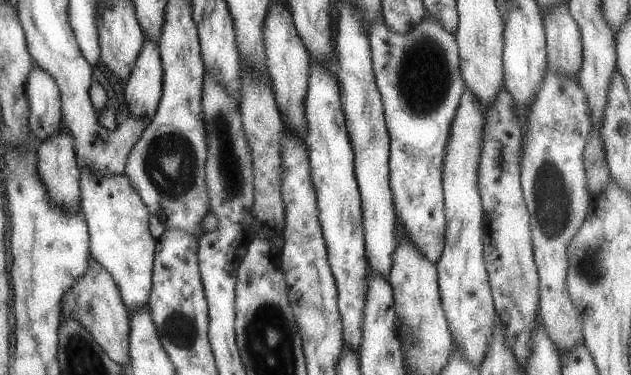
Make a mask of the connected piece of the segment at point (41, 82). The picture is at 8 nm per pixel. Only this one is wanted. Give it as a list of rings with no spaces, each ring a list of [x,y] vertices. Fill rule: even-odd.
[[[33,65],[26,76],[24,94],[28,104],[27,124],[39,141],[58,130],[61,116],[61,96],[49,74]]]

